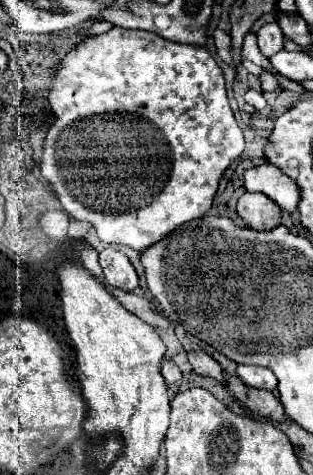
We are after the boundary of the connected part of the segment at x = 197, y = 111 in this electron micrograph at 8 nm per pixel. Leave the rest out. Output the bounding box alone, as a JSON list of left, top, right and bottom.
[39,26,245,250]

